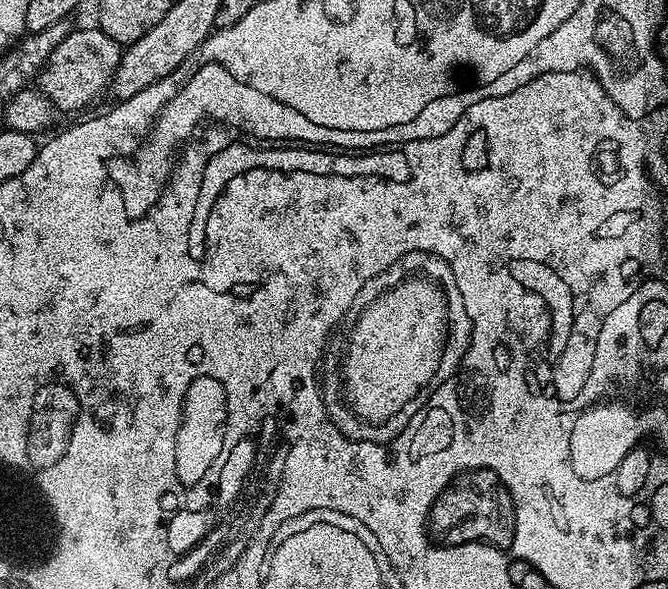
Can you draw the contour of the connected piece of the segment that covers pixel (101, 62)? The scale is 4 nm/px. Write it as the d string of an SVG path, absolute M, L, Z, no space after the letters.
M98 26L80 28L77 32L76 29L69 31L68 36L62 38L62 42L58 42L58 46L54 46L54 54L50 54L50 58L44 63L38 77L38 87L61 113L76 112L79 108L86 107L103 88L105 91L111 85L112 75L120 61L121 51L121 44L114 42L114 38L110 38Z

